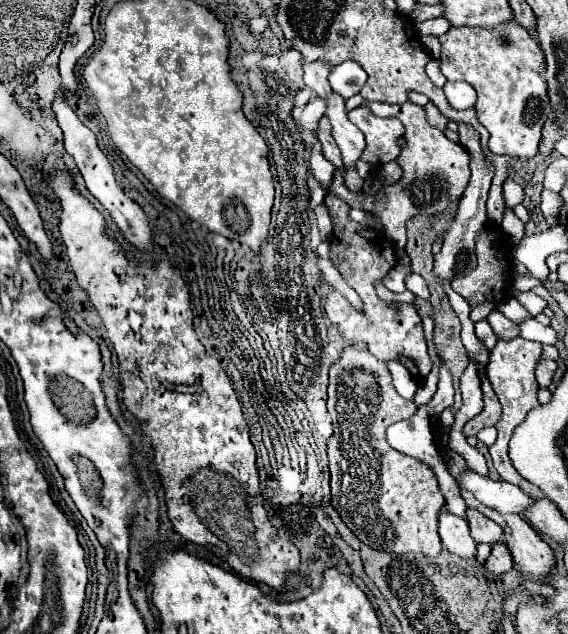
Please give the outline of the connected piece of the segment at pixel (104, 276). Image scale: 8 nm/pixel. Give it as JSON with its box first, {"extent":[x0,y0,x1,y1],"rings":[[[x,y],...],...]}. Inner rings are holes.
{"extent":[49,172,301,592],"rings":[[[59,172],[51,178],[49,186],[55,190],[59,202],[61,202],[61,208],[63,208],[63,214],[61,214],[61,224],[59,224],[59,230],[61,230],[61,236],[63,236],[63,242],[67,246],[67,256],[69,256],[69,264],[71,264],[71,270],[75,272],[77,276],[77,282],[79,286],[89,294],[89,300],[91,304],[97,308],[99,316],[103,318],[103,324],[107,326],[107,336],[109,340],[113,342],[113,350],[117,354],[117,360],[119,360],[119,370],[121,370],[121,384],[123,384],[123,402],[125,402],[125,408],[141,422],[143,426],[143,432],[151,438],[151,444],[153,444],[153,450],[155,450],[155,464],[157,464],[157,472],[161,476],[161,482],[165,486],[165,502],[167,502],[167,514],[169,514],[169,520],[173,522],[175,530],[185,536],[187,540],[195,542],[195,544],[201,544],[201,546],[207,546],[207,544],[213,544],[213,546],[219,546],[223,552],[225,552],[225,558],[229,562],[229,566],[239,574],[239,576],[245,576],[245,578],[251,578],[255,582],[263,582],[279,592],[285,590],[285,582],[287,582],[287,576],[291,572],[297,572],[299,570],[299,564],[301,564],[301,558],[299,558],[299,550],[295,544],[291,544],[289,540],[283,540],[277,536],[277,530],[271,526],[269,518],[267,518],[267,512],[263,508],[263,496],[261,496],[261,488],[259,488],[259,472],[257,472],[257,466],[255,466],[255,448],[249,440],[249,428],[247,428],[247,422],[243,418],[243,412],[241,412],[241,406],[239,406],[239,400],[235,396],[235,390],[231,388],[231,382],[227,378],[227,374],[223,372],[219,360],[207,356],[203,344],[199,342],[195,330],[193,330],[193,312],[191,312],[191,306],[189,306],[189,288],[187,284],[183,282],[181,274],[173,268],[173,264],[169,262],[167,256],[161,256],[159,258],[159,266],[145,266],[145,264],[137,264],[137,266],[131,266],[127,262],[127,258],[123,256],[123,252],[117,252],[113,256],[107,254],[107,228],[105,228],[105,220],[101,216],[99,210],[95,210],[89,200],[85,196],[81,196],[81,192],[73,186],[73,180],[67,172]],[[135,312],[141,316],[141,326],[139,330],[135,332],[129,324],[129,314]]]}

